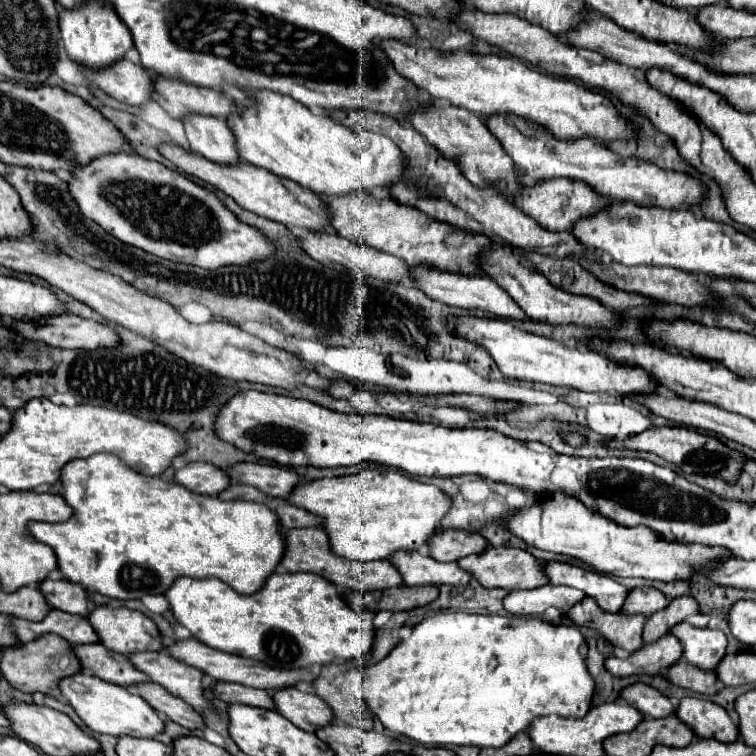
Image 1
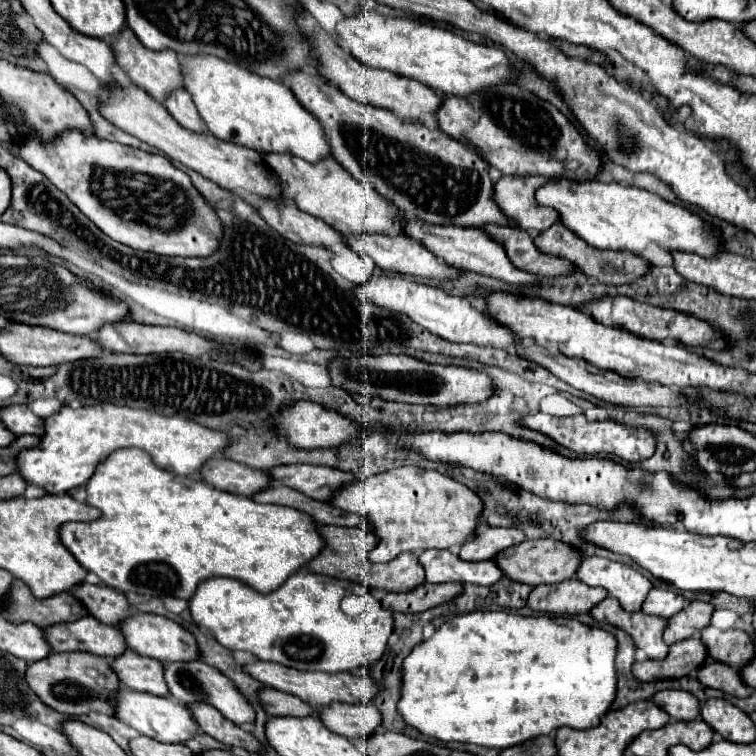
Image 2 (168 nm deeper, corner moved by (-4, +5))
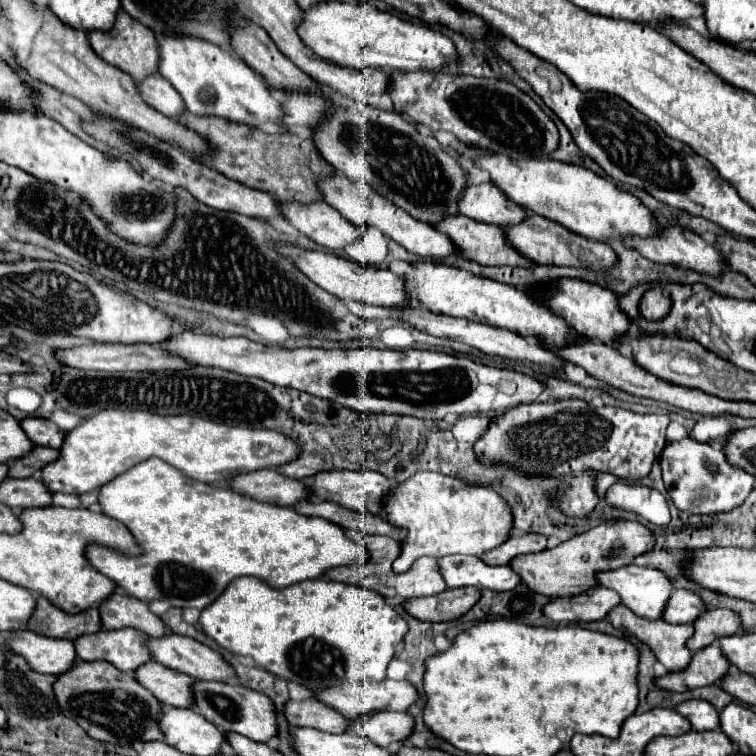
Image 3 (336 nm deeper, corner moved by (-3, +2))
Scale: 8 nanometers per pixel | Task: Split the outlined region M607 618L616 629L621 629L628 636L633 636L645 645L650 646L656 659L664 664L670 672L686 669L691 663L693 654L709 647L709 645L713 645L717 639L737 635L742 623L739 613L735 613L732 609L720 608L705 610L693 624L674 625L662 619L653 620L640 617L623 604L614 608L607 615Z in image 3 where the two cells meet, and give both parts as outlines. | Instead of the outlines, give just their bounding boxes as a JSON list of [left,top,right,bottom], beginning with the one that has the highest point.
[[607,604,695,671],[687,609,741,654]]

